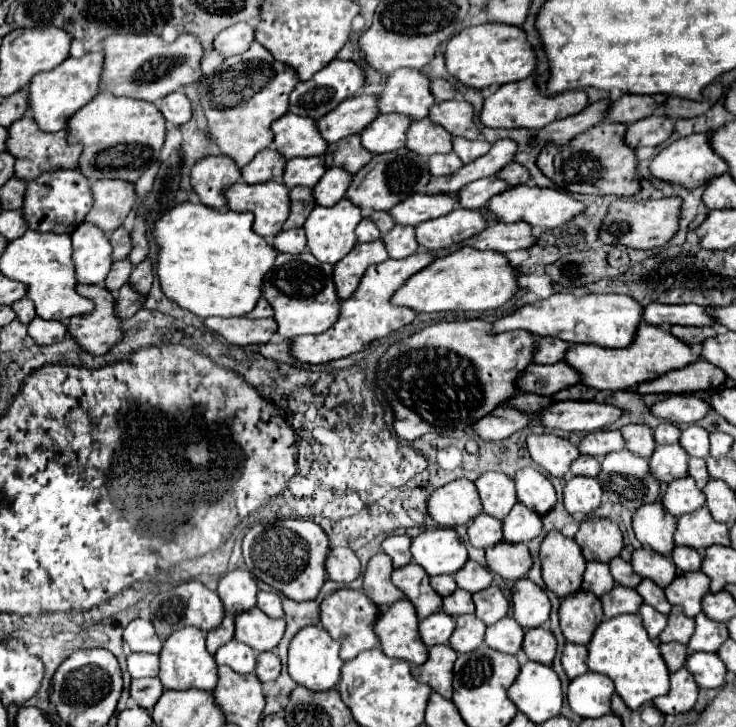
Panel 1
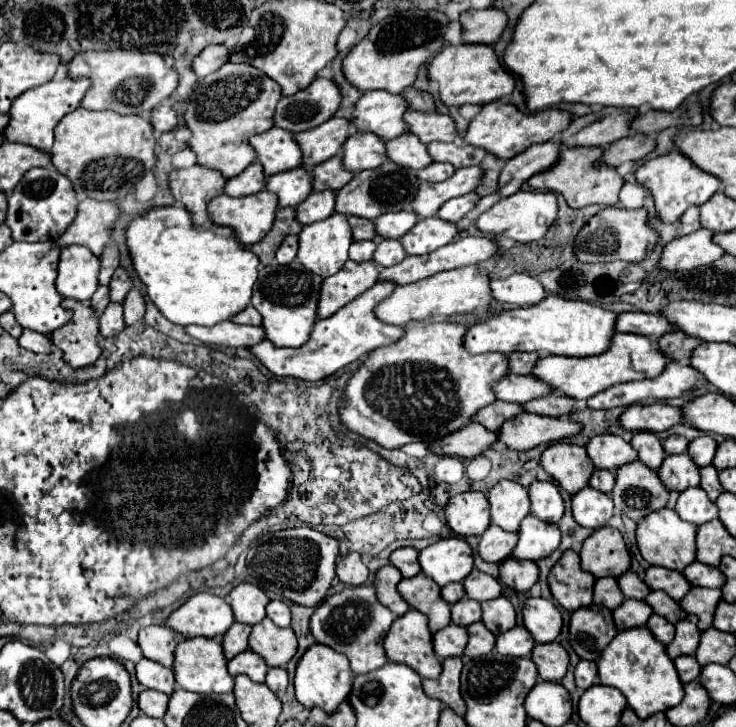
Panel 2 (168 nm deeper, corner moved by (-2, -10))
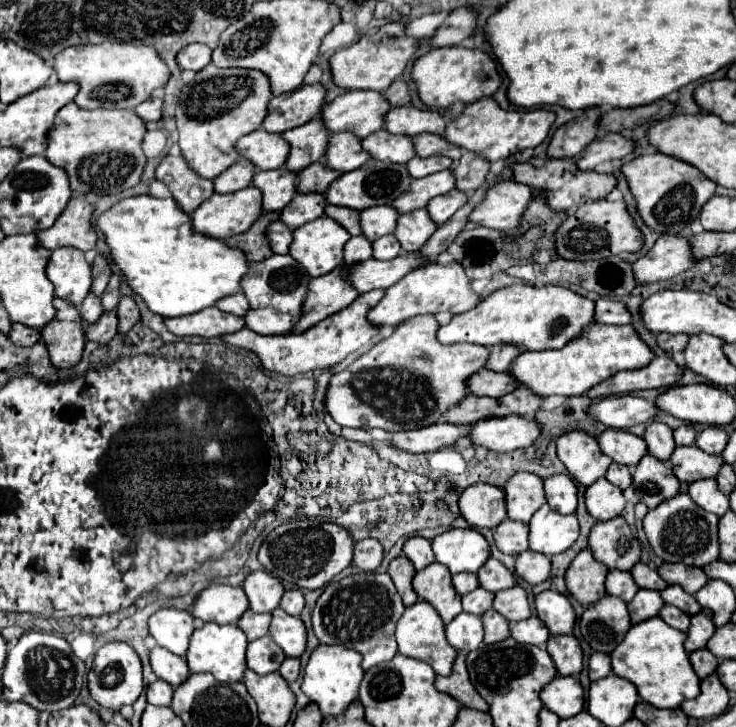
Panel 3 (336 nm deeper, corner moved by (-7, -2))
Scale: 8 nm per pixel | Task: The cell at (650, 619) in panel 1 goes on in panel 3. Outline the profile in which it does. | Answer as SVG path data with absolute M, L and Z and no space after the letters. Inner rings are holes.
M665 605L665 607L659 611L659 617L661 617L667 625L671 625L671 627L675 627L675 629L679 629L679 631L687 631L689 625L691 625L691 615L685 615L681 609L677 609L677 607L673 607L673 605Z

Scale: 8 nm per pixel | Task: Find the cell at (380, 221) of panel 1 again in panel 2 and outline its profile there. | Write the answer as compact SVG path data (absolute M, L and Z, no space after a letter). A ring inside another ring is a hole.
M350 217L350 227L352 227L352 235L354 241L362 241L362 239L376 239L376 229L374 223L368 219L360 219L360 217Z

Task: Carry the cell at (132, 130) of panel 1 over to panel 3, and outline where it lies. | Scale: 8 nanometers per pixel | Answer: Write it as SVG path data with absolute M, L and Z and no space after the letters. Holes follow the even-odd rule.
M67 103L55 117L55 127L49 133L49 147L45 159L55 167L65 169L69 185L79 193L113 195L139 183L147 157L141 151L145 123L133 111L121 109L79 109Z

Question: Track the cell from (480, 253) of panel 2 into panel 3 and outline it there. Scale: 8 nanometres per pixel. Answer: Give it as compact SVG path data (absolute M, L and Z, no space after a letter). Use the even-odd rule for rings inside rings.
M401 253L389 261L367 259L359 265L349 267L349 283L353 283L359 293L367 293L371 289L387 289L421 265L423 261L419 253Z

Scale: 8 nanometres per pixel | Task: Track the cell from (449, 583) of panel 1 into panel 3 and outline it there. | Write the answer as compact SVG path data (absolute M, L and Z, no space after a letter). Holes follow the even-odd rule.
M457 573L457 575L453 575L453 585L455 585L457 593L465 595L479 587L479 579L475 573Z

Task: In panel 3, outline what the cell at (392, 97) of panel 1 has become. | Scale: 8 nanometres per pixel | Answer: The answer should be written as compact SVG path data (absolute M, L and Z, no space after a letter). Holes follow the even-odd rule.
M347 91L321 111L321 121L329 133L349 131L363 139L383 127L383 117L391 105L377 91Z

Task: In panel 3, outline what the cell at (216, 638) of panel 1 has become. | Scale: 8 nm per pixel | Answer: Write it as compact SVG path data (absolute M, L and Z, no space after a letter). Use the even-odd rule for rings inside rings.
M247 609L237 625L245 631L249 641L255 641L269 633L269 619L271 619L271 613L255 613Z

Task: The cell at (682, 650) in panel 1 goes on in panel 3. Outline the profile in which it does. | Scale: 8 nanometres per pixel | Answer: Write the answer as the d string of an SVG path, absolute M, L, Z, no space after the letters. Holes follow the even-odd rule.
M707 649L693 651L689 657L691 657L691 663L693 663L695 673L697 673L701 679L705 679L707 675L715 673L715 669L717 669L717 665L719 665L719 659L717 659L713 653L709 653Z

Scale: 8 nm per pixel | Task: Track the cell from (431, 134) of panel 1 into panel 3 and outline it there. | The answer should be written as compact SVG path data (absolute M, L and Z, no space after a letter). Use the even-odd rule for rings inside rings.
M385 129L375 131L373 135L367 135L363 141L363 151L369 153L371 159L377 161L391 161L391 163L407 163L413 153L413 143L405 135L391 135Z

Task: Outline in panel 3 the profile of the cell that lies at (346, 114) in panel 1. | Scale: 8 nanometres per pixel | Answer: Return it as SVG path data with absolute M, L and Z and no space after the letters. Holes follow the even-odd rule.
M313 119L297 129L283 131L279 137L285 139L291 147L285 167L289 167L289 171L301 171L325 157L329 131L323 127L321 119Z

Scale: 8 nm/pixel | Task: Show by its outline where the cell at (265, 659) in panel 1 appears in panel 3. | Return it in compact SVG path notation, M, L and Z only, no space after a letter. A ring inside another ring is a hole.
M285 659L279 673L289 681L293 683L297 677L299 677L299 671L301 671L301 661L299 659Z

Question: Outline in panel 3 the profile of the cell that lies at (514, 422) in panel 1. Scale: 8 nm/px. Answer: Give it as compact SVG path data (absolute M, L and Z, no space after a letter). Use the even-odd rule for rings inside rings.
M433 423L433 427L421 427L417 431L395 431L389 433L389 441L395 449L407 453L431 453L441 447L451 447L457 439L469 433L467 425Z

